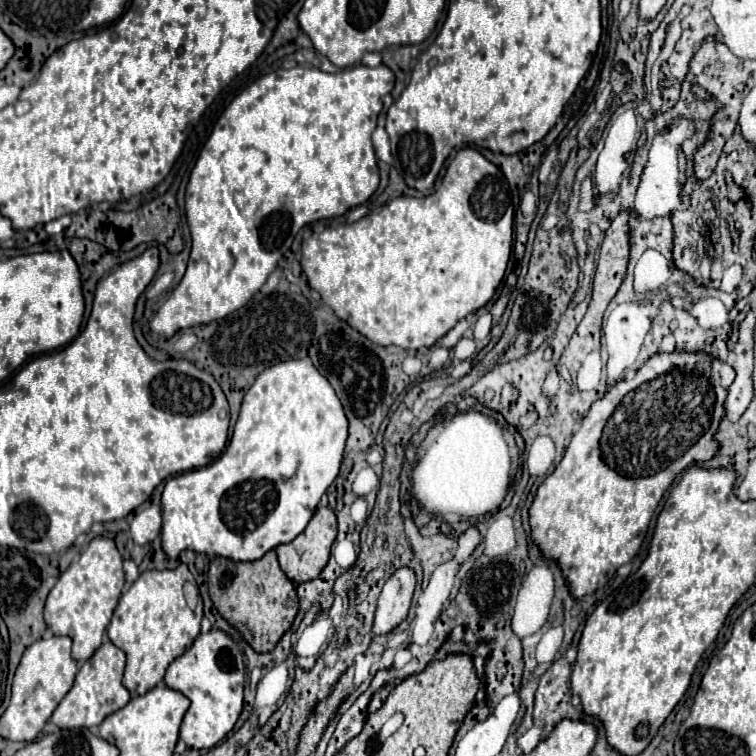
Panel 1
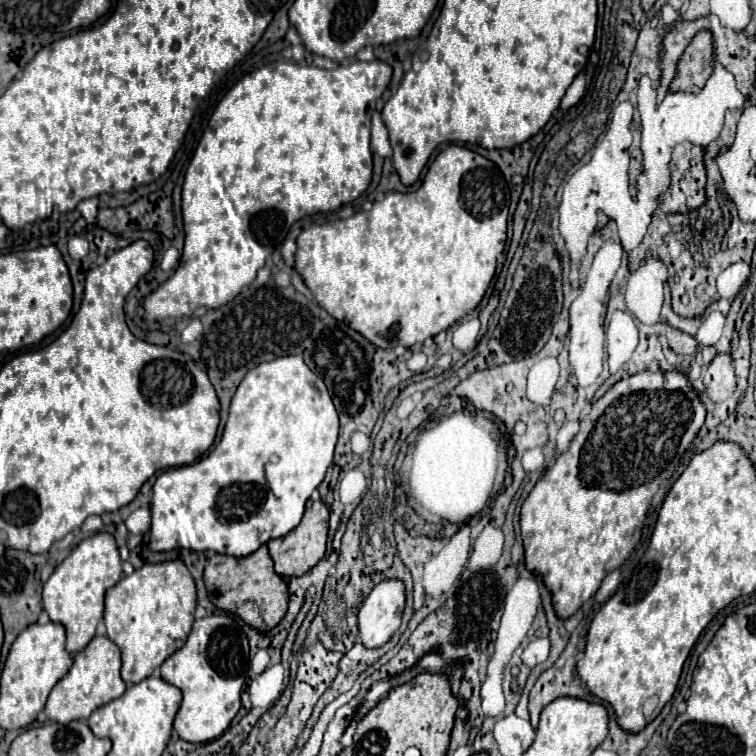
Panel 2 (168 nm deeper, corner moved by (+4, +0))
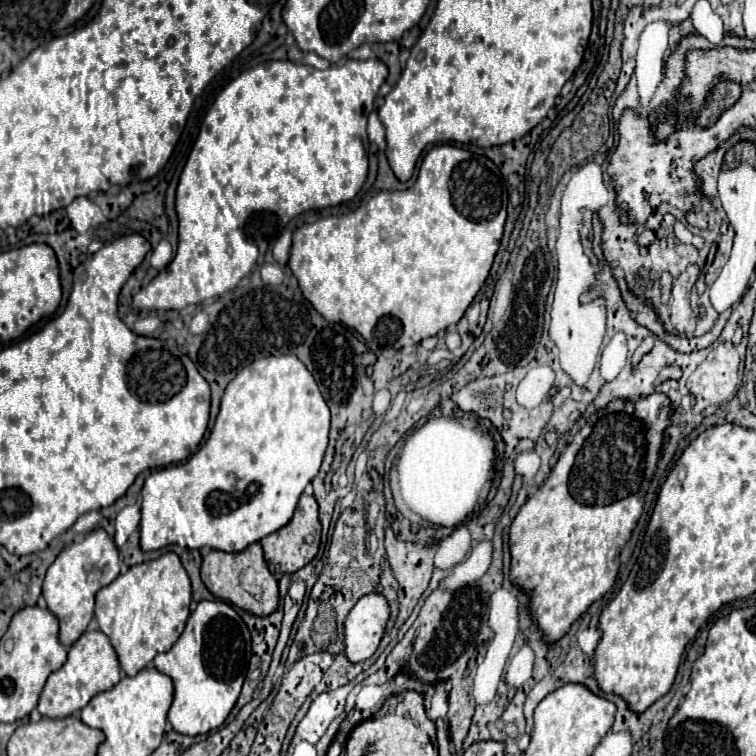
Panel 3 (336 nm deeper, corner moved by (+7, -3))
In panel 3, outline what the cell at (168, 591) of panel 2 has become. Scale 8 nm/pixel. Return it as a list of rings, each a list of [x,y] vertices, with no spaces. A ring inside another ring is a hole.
[[[175,553],[129,567],[125,575],[119,575],[111,585],[97,591],[95,619],[99,629],[109,637],[125,675],[137,675],[157,653],[165,653],[175,645],[181,629],[185,629],[189,603],[191,583]]]

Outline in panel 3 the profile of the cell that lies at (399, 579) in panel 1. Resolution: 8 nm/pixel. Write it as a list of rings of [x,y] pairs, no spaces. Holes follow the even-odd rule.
[[[369,593],[355,603],[345,619],[345,655],[349,661],[365,661],[377,651],[389,613],[389,603],[381,593]]]

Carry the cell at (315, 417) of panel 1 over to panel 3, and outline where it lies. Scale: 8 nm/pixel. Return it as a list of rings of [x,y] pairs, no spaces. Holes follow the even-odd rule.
[[[293,355],[257,359],[237,373],[221,399],[221,411],[207,443],[187,461],[153,471],[143,485],[141,549],[155,551],[175,543],[187,549],[211,547],[239,553],[285,527],[307,483],[319,473],[329,441],[329,407],[307,367]]]

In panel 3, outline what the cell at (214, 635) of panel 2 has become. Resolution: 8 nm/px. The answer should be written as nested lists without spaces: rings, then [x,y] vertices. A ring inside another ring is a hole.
[[[201,601],[197,605],[197,609],[189,615],[187,627],[181,633],[181,637],[177,639],[177,643],[167,653],[159,653],[153,659],[155,669],[165,673],[167,677],[171,677],[173,685],[175,685],[175,699],[173,699],[173,705],[171,705],[169,717],[167,717],[169,723],[173,725],[173,729],[177,733],[189,735],[189,737],[217,731],[229,717],[233,705],[237,703],[249,659],[251,659],[251,635],[249,635],[249,629],[245,627],[245,639],[243,639],[241,615],[225,601]]]

